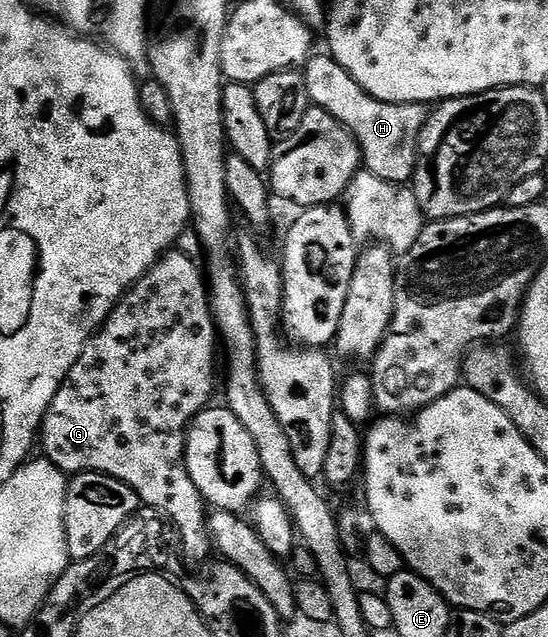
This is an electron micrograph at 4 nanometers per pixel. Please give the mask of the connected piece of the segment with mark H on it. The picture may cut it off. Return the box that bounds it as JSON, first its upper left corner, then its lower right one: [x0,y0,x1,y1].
[302,54,429,185]

